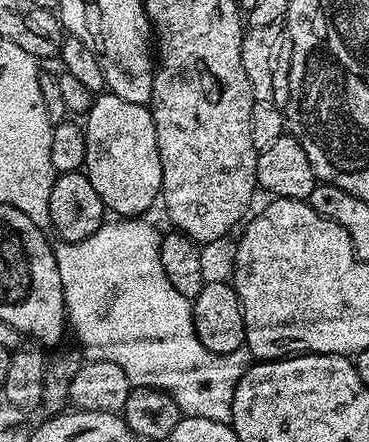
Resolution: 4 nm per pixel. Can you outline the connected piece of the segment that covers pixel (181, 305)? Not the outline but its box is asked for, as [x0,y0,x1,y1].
[54,218,251,424]

